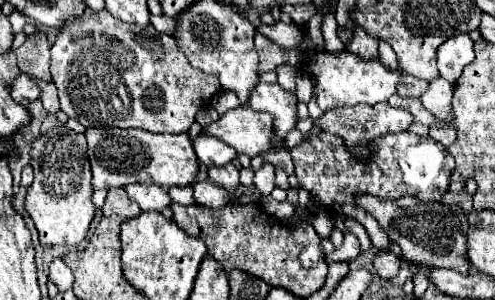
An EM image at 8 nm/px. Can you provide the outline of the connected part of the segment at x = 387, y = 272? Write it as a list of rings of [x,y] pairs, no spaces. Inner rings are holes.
[[[380,251],[374,255],[374,267],[382,279],[390,279],[400,269],[400,257],[392,251]]]

